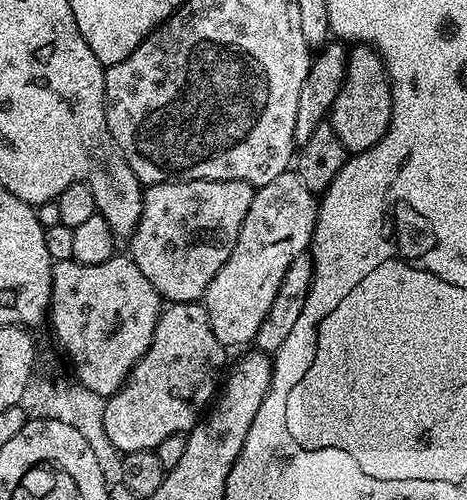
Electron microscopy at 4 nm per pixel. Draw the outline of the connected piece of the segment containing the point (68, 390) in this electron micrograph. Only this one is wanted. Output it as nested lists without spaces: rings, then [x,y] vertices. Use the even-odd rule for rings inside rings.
[[[35,375],[29,381],[27,388],[23,391],[23,399],[20,405],[23,407],[25,414],[32,420],[39,418],[57,419],[61,423],[68,423],[75,430],[79,430],[83,439],[91,446],[91,451],[98,460],[99,469],[103,471],[104,479],[107,483],[118,484],[121,482],[123,475],[122,459],[123,455],[111,442],[107,436],[104,426],[104,412],[108,398],[88,391],[76,383],[65,383],[49,377]]]

